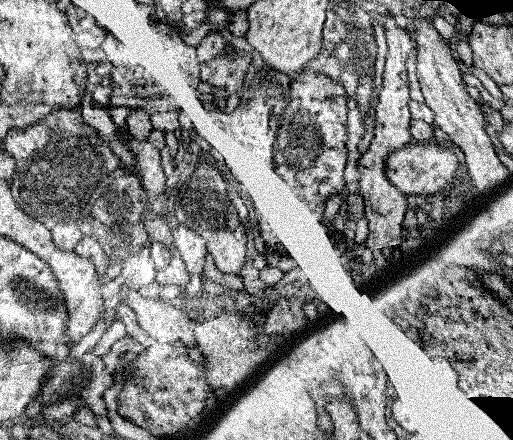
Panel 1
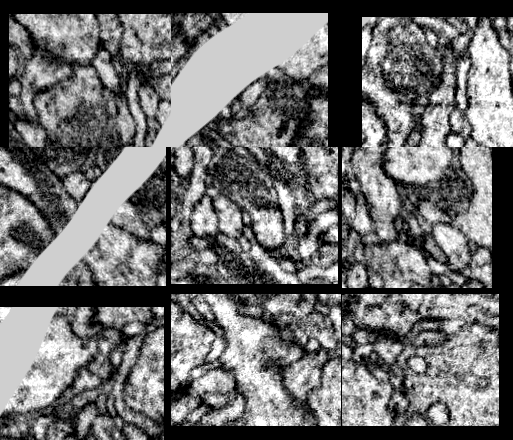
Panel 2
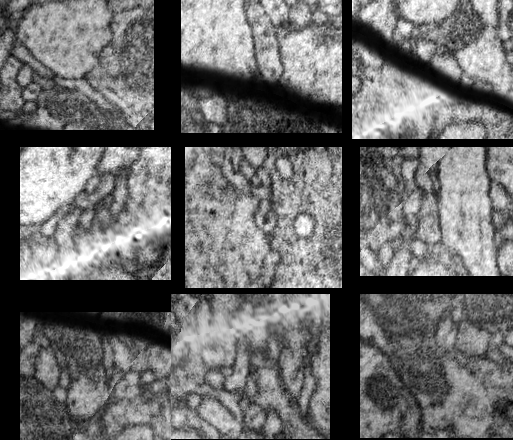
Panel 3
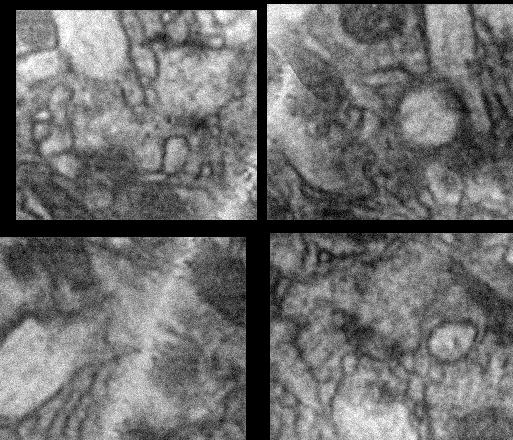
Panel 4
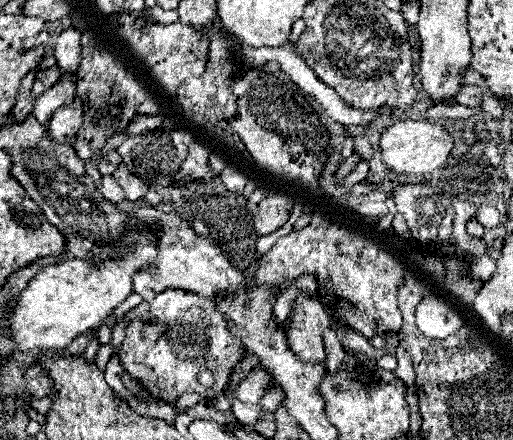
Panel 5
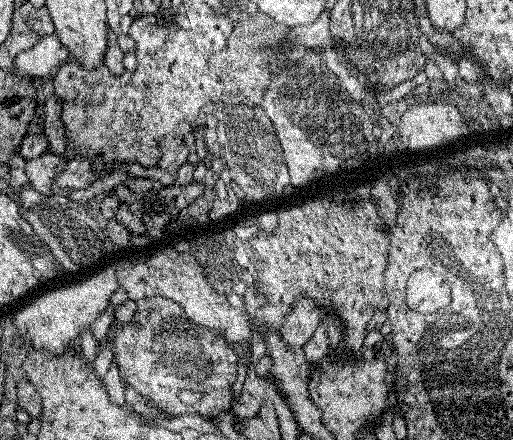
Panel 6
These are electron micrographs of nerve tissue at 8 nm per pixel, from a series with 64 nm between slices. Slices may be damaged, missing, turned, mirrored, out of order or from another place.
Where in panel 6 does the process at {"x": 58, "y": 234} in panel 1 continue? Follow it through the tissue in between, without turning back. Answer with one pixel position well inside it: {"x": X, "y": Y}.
{"x": 118, "y": 233}

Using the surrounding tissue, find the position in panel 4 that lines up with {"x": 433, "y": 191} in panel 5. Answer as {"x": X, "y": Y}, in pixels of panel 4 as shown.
{"x": 453, "y": 163}

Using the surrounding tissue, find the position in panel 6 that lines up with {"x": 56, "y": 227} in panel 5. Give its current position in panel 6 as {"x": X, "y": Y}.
{"x": 64, "y": 263}

